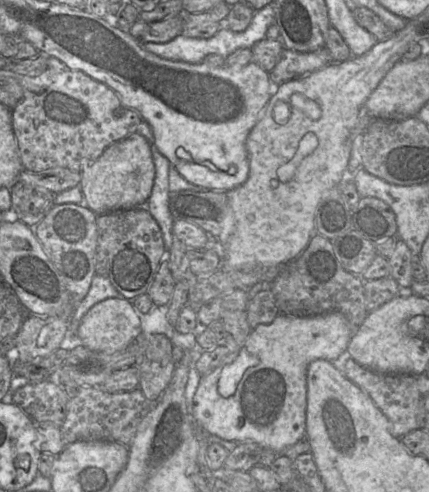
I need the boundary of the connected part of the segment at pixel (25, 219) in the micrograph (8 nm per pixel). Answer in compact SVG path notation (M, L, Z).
M20 180L11 185L10 192L11 214L31 228L40 223L55 205L54 193Z

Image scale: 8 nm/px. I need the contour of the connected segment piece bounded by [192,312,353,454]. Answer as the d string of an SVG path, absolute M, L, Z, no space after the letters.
M329 312L313 317L296 317L280 313L270 324L261 324L251 330L241 346L230 348L218 367L201 376L193 397L192 416L211 435L238 443L254 442L264 449L283 454L306 437L309 364L317 359L334 362L342 354L347 354L352 336L352 326L340 312Z

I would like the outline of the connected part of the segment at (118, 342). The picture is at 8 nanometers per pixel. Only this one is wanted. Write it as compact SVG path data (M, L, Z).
M108 298L98 302L83 316L79 325L78 337L82 346L91 351L105 353L124 350L142 332L138 314L141 313L127 299Z

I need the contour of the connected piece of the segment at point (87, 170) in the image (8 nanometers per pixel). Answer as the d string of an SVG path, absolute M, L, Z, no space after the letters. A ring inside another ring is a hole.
M138 132L133 133L107 147L102 155L88 164L80 174L79 187L83 201L95 214L145 206L155 178L150 144Z

